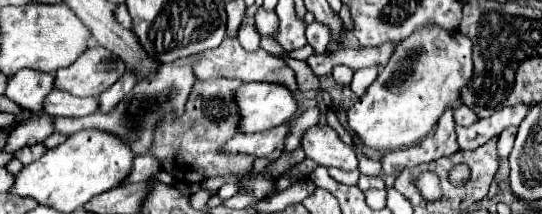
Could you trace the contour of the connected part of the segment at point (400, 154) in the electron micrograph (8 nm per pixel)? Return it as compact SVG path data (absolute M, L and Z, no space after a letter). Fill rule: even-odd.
M448 110L448 114L444 114L442 120L438 122L434 134L422 138L420 142L412 144L410 148L386 152L380 158L380 164L382 164L382 172L386 176L392 176L396 168L400 168L400 170L414 168L418 164L428 164L432 160L450 156L454 152L458 152L458 142L456 142L456 134L454 134L452 110Z

